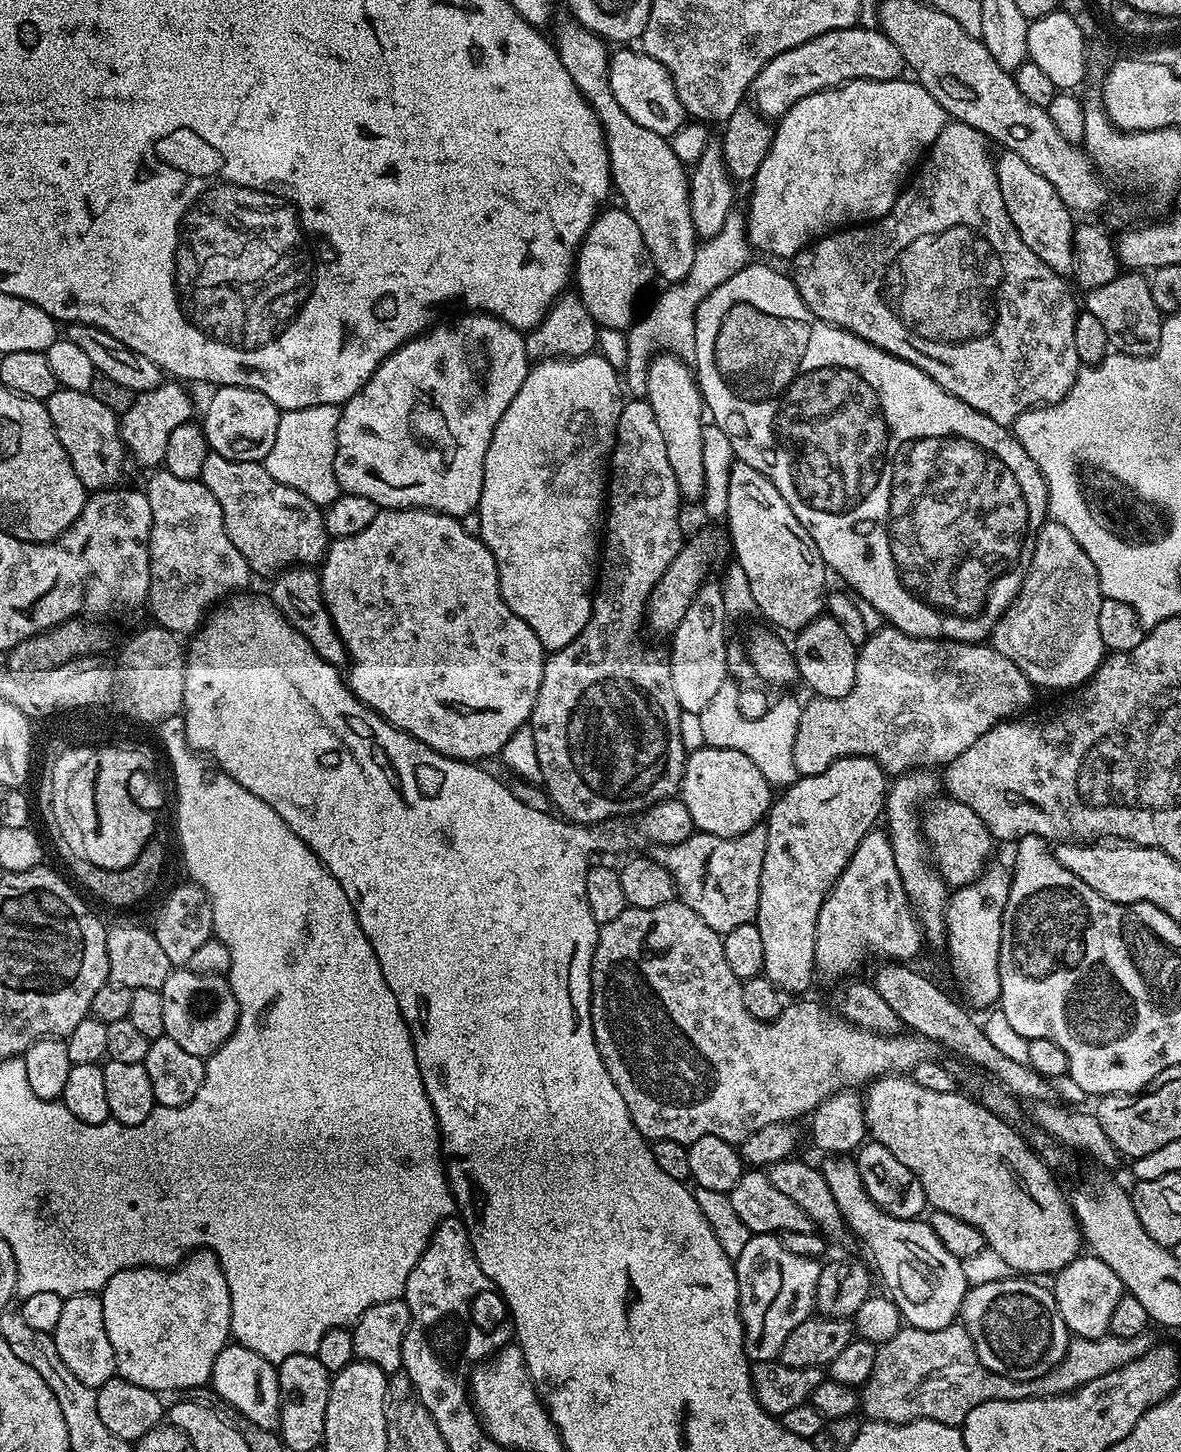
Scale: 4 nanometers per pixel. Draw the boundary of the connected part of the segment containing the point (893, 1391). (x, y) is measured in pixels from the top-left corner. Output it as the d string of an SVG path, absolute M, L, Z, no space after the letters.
M954 1322L942 1330L922 1330L911 1326L901 1327L890 1342L879 1345L874 1358L874 1368L870 1370L868 1381L858 1392L858 1404L864 1408L868 1420L881 1420L887 1424L908 1424L911 1420L933 1420L953 1426L963 1425L966 1414L974 1410L982 1402L995 1400L1025 1400L1031 1396L1048 1394L1067 1394L1075 1392L1086 1382L1094 1382L1094 1378L1102 1378L1102 1374L1110 1374L1114 1370L1124 1368L1130 1362L1137 1360L1148 1349L1153 1347L1151 1335L1135 1336L1134 1338L1118 1338L1111 1334L1099 1336L1096 1340L1069 1339L1068 1355L1063 1362L1053 1368L1047 1376L1040 1380L1011 1380L1009 1376L1000 1376L992 1372L982 1362L976 1353L974 1342L965 1330L963 1323Z

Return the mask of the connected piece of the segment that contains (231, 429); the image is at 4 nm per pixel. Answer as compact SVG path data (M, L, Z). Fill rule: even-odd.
M225 384L217 387L208 400L208 409L204 412L202 427L211 451L223 460L238 462L262 462L274 446L274 434L278 434L278 422L281 409L277 408L266 394L242 386Z

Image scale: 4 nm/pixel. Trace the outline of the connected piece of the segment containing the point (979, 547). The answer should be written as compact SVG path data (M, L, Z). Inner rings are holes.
M755 262L734 273L700 303L696 312L694 375L700 385L707 415L711 423L717 424L726 438L730 438L735 459L741 464L754 466L754 470L766 474L766 478L778 486L778 494L786 498L798 522L802 522L810 538L814 538L814 546L818 546L825 565L831 571L833 568L857 597L866 599L880 611L891 627L921 638L984 642L991 637L992 629L1020 593L1034 554L1036 535L1049 515L1048 484L1042 478L1039 466L1005 425L994 422L986 414L942 390L942 386L918 370L918 366L883 352L853 332L817 320L785 273L783 276Z

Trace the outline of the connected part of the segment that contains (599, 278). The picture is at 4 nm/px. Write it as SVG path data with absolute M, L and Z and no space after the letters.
M617 208L601 211L588 227L574 257L574 277L580 284L592 284L592 296L600 300L603 327L628 330L638 316L636 303L654 277L654 265L634 218Z

